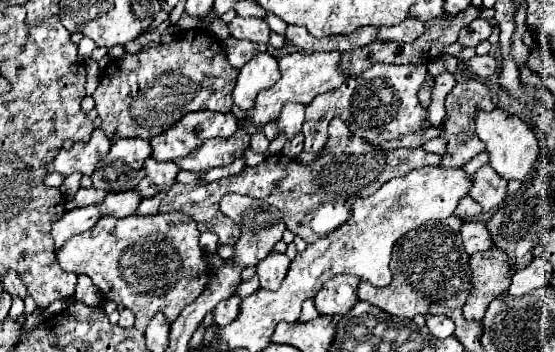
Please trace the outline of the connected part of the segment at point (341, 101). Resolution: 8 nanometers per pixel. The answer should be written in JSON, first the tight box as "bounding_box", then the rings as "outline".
{"bounding_box":[303,64,427,152],"outline":[[[375,64],[367,72],[357,78],[347,78],[339,88],[319,94],[309,106],[303,122],[305,136],[305,152],[317,152],[327,142],[327,126],[333,118],[341,118],[357,136],[365,138],[369,144],[379,146],[387,140],[409,132],[421,132],[421,124],[427,118],[427,112],[419,104],[417,90],[421,88],[427,76],[427,66],[407,64],[407,66],[391,66],[391,64]]]}

